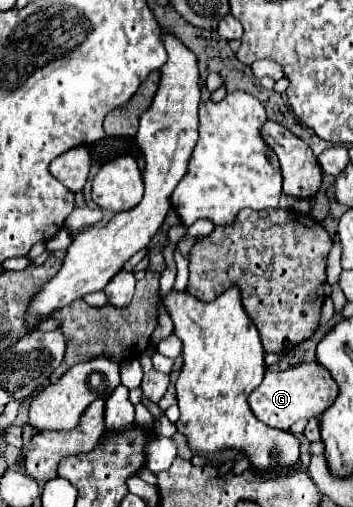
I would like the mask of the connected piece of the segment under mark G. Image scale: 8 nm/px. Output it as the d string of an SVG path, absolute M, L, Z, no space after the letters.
M314 361L290 367L286 371L266 371L264 381L250 393L248 403L262 423L288 431L298 419L318 417L334 403L336 395L336 381L324 367L320 369L320 365Z

